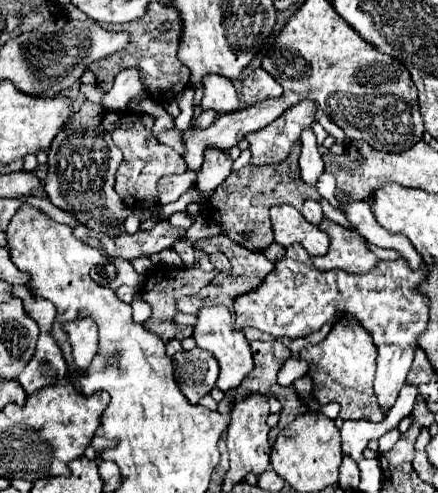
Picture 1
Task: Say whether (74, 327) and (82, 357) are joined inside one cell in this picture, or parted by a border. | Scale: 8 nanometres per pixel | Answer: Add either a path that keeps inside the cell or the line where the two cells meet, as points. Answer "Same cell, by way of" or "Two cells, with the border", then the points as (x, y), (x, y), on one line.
Same cell, by way of (77, 342)

